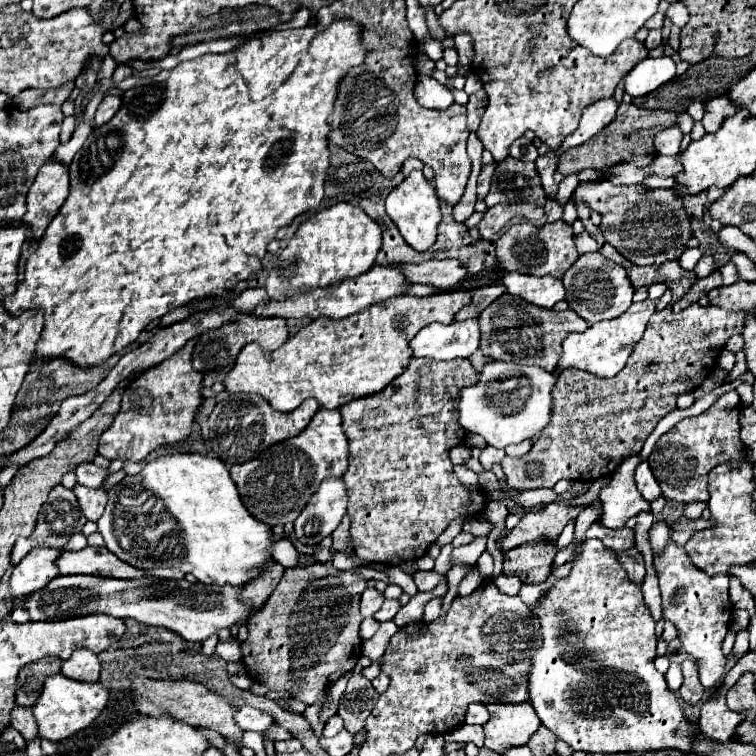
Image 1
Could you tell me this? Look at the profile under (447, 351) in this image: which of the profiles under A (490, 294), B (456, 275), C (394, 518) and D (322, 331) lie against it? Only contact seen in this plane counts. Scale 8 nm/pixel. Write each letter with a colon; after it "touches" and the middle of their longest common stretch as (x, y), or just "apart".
A: touches (466, 319)
B: apart
C: touches (441, 359)
D: touches (422, 328)

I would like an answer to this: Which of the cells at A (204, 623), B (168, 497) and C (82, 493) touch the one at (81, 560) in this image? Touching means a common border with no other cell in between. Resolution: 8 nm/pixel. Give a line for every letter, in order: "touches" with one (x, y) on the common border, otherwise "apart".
A: touches (110, 576)
B: touches (122, 560)
C: apart

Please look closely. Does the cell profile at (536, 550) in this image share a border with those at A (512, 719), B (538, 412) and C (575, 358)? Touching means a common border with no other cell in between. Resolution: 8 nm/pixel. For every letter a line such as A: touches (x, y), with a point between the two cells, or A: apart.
A: apart
B: apart
C: apart

